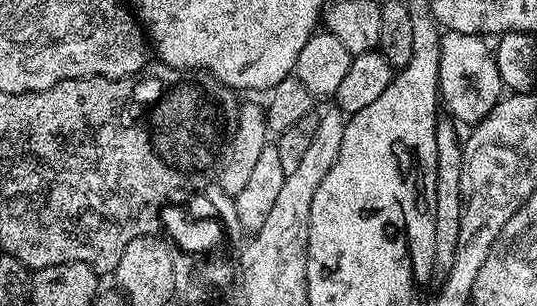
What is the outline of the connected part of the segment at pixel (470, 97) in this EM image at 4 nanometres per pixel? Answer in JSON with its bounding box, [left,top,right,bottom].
[439,29,505,127]

